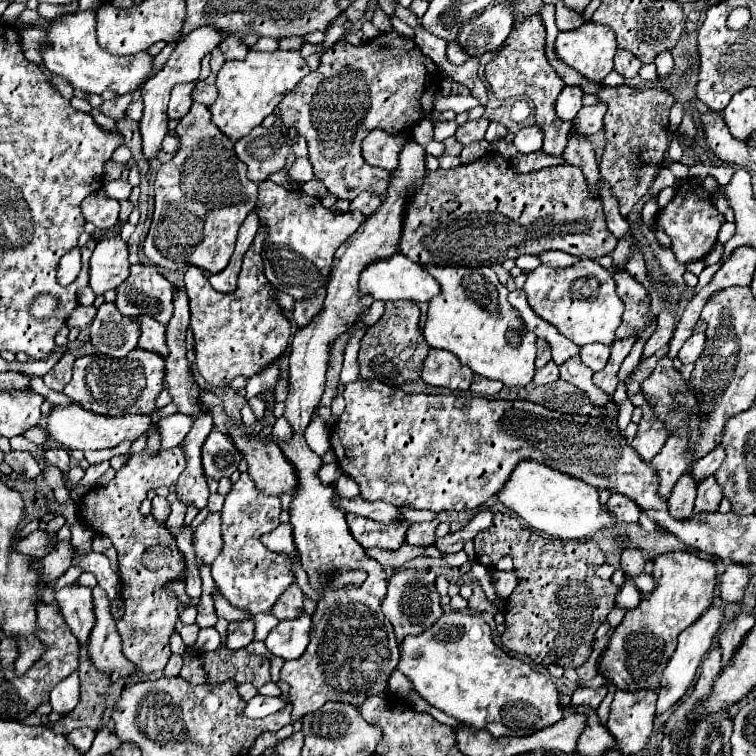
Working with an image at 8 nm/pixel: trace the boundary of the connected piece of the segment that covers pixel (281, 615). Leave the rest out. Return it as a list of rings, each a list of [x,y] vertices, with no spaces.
[[[293,584],[281,598],[279,602],[273,606],[273,616],[277,620],[295,620],[297,616],[301,616],[303,612],[303,592],[297,584]]]

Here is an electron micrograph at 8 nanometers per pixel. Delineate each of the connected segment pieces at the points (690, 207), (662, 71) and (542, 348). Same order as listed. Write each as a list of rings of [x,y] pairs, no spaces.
[[[693,178],[693,180],[687,180],[677,190],[673,202],[669,202],[663,210],[659,210],[657,220],[655,220],[655,228],[663,230],[671,238],[671,250],[677,256],[677,260],[683,262],[683,264],[689,264],[689,262],[701,260],[709,254],[709,250],[717,242],[717,232],[719,232],[723,222],[725,222],[725,218],[713,206],[711,196]]]
[[[663,52],[661,56],[657,56],[655,66],[657,66],[657,76],[659,76],[659,78],[669,76],[671,70],[673,70],[673,58],[671,58],[671,54],[669,54],[669,52]]]
[[[537,340],[537,360],[535,360],[535,366],[537,368],[543,368],[547,362],[551,360],[551,348],[545,340]]]

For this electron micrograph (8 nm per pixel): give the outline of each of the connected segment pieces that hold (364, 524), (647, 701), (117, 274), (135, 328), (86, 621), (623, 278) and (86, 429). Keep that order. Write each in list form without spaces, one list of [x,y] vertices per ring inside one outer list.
[[[347,514],[347,524],[353,534],[353,538],[363,548],[383,548],[383,550],[397,550],[405,542],[405,532],[409,528],[409,522],[401,522],[397,526],[385,526],[377,524],[373,520],[365,520],[357,514]]]
[[[615,690],[607,730],[613,734],[621,754],[635,754],[649,740],[655,720],[655,700],[655,690]]]
[[[121,236],[105,238],[97,244],[91,256],[91,288],[95,294],[105,294],[117,288],[129,276],[127,242]]]
[[[105,302],[95,314],[89,334],[97,352],[113,358],[125,358],[133,348],[137,348],[141,330],[133,316],[123,316],[113,302]]]
[[[77,584],[65,586],[55,594],[57,604],[61,608],[63,620],[69,626],[69,630],[77,636],[81,644],[87,644],[89,634],[95,624],[95,612],[93,612],[93,600],[91,600],[91,588],[83,588]]]
[[[613,270],[613,280],[617,282],[617,296],[621,296],[625,304],[625,312],[621,316],[621,326],[617,328],[617,340],[627,336],[641,336],[641,332],[649,326],[649,320],[653,316],[647,316],[651,312],[649,298],[645,294],[645,288],[635,282],[635,278],[627,270]]]
[[[79,404],[71,406],[53,406],[51,412],[43,418],[43,426],[49,432],[49,438],[57,440],[61,446],[69,450],[103,450],[103,448],[115,448],[121,442],[135,442],[141,436],[149,436],[149,430],[157,424],[149,416],[99,416],[89,410],[83,410]]]

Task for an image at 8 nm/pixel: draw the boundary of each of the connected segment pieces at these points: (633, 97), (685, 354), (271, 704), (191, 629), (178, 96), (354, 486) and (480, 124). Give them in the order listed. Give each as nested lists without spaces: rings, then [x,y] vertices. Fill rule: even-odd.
[[[625,84],[621,86],[603,86],[597,92],[597,98],[603,100],[609,110],[605,116],[605,150],[601,156],[601,178],[611,184],[621,214],[627,218],[627,214],[633,210],[633,206],[645,196],[649,184],[653,182],[655,174],[661,168],[665,150],[667,150],[667,120],[669,120],[669,108],[675,104],[673,92],[669,88],[649,88],[649,90],[637,90],[629,88]]]
[[[695,332],[685,340],[685,344],[683,344],[683,348],[679,350],[677,356],[679,356],[679,360],[683,364],[693,364],[701,356],[703,348],[705,348],[705,334],[697,334]]]
[[[257,694],[255,698],[251,698],[251,700],[247,702],[243,714],[245,714],[247,718],[265,718],[265,716],[269,716],[269,714],[285,708],[287,704],[289,704],[289,702],[285,702],[283,698],[271,698],[271,696],[259,696],[259,694]]]
[[[197,624],[183,625],[180,629],[180,636],[186,646],[192,646],[195,644],[200,628]]]
[[[195,82],[177,84],[177,86],[173,88],[171,100],[169,100],[169,110],[167,110],[169,118],[183,118],[183,116],[189,112],[189,108],[191,108],[191,104],[193,104],[193,100],[191,100],[193,88],[195,88]]]
[[[342,474],[337,479],[335,489],[343,498],[347,499],[352,499],[360,493],[358,484],[346,474]]]
[[[479,118],[479,120],[467,120],[463,126],[457,128],[455,132],[455,138],[463,144],[463,146],[469,146],[477,140],[481,140],[485,136],[485,130],[487,130],[487,124],[489,120],[487,118]]]

